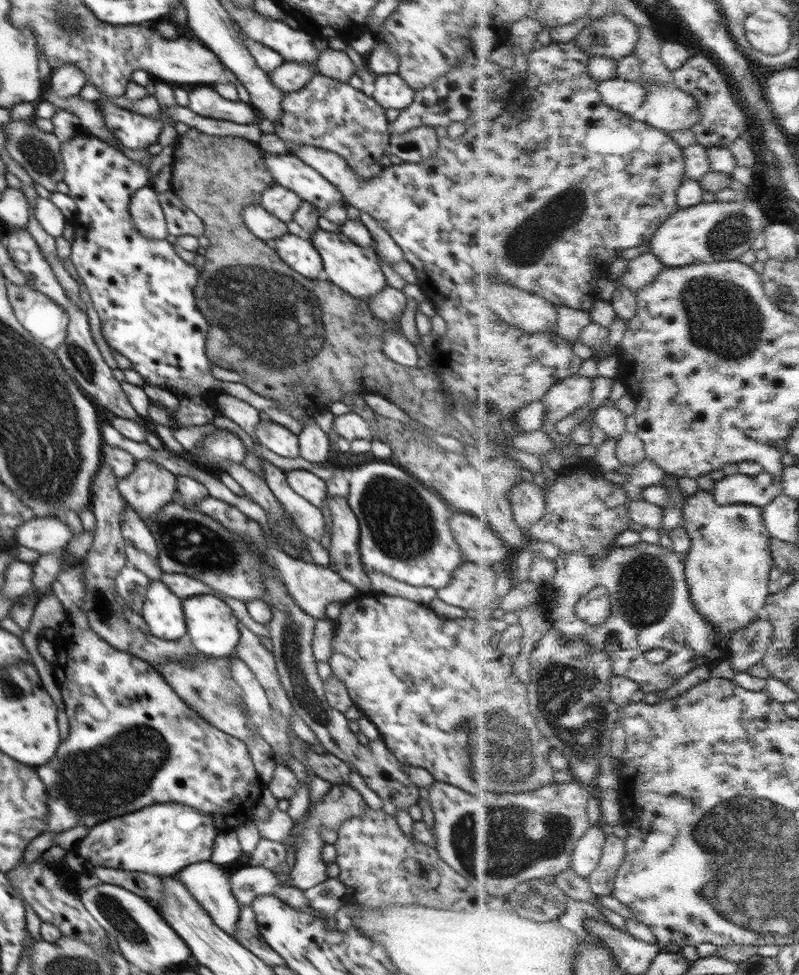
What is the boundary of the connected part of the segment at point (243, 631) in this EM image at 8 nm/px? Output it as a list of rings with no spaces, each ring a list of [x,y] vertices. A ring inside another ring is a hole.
[[[240,621],[238,628],[240,641],[235,649],[235,656],[241,659],[253,672],[256,681],[270,700],[271,709],[282,713],[282,717],[292,724],[296,710],[280,685],[273,654],[261,644],[260,637],[252,633]]]

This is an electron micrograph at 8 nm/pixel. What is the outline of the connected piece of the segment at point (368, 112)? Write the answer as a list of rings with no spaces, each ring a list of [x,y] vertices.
[[[316,74],[297,91],[282,98],[282,116],[274,123],[275,134],[284,140],[290,155],[297,146],[314,146],[340,156],[357,177],[372,180],[382,170],[382,156],[389,147],[386,109],[350,83]]]

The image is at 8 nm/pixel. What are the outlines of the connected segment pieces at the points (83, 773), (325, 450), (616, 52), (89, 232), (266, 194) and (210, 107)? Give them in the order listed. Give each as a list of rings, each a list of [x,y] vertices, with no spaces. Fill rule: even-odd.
[[[84,561],[65,566],[56,579],[52,581],[50,588],[54,596],[62,602],[62,606],[64,606],[64,611],[66,612],[65,621],[56,629],[56,636],[53,641],[56,650],[56,661],[53,666],[54,669],[60,669],[60,672],[64,674],[64,680],[62,680],[62,684],[58,683],[58,686],[62,692],[62,699],[64,699],[63,702],[65,704],[63,712],[67,714],[67,718],[69,719],[69,736],[60,742],[60,752],[56,756],[58,760],[55,758],[51,761],[52,764],[44,764],[44,766],[40,766],[36,770],[40,780],[44,782],[46,790],[48,790],[48,820],[44,831],[54,831],[60,834],[62,831],[74,828],[76,825],[86,825],[88,830],[90,830],[95,824],[101,823],[106,819],[127,815],[128,813],[142,810],[144,806],[156,803],[182,803],[204,813],[204,815],[210,815],[213,818],[212,823],[214,823],[214,827],[216,827],[216,831],[218,832],[234,830],[246,821],[251,820],[251,811],[260,802],[262,791],[266,784],[260,780],[260,775],[254,769],[253,761],[248,753],[245,742],[222,732],[219,728],[214,727],[214,725],[202,719],[196,711],[192,710],[186,702],[182,701],[176,695],[176,692],[166,683],[166,680],[161,674],[148,662],[134,657],[129,653],[120,653],[90,628],[88,617],[82,610],[84,596],[86,596],[84,568]]]
[[[314,420],[308,422],[305,428],[300,431],[300,434],[297,434],[297,437],[299,456],[302,456],[308,462],[327,464],[328,454],[331,450],[330,441],[327,434]]]
[[[624,13],[608,14],[584,28],[576,43],[594,55],[614,57],[619,61],[635,52],[642,38],[640,25]]]
[[[84,131],[81,132],[80,134],[76,134],[74,137],[69,138],[69,140],[66,140],[64,143],[61,144],[61,160],[62,163],[64,164],[64,177],[63,177],[63,182],[66,183],[66,185],[68,185],[68,197],[75,203],[76,206],[76,211],[75,211],[75,215],[72,217],[71,221],[73,222],[73,224],[78,224],[78,228],[80,228],[80,230],[84,230],[84,238],[80,238],[80,240],[82,240],[82,248],[74,248],[74,244],[71,244],[71,254],[70,254],[70,260],[72,261],[72,264],[74,264],[74,266],[76,267],[76,274],[78,274],[79,281],[82,282],[82,284],[86,285],[86,288],[88,290],[88,293],[90,293],[90,297],[92,297],[92,302],[93,302],[93,306],[96,309],[96,312],[98,313],[98,316],[100,318],[100,322],[101,322],[101,333],[104,337],[104,339],[106,340],[106,342],[109,344],[110,348],[112,349],[116,349],[118,351],[118,353],[124,355],[126,358],[128,358],[128,360],[130,360],[130,362],[132,363],[132,368],[134,370],[136,370],[136,372],[138,372],[138,374],[140,374],[140,376],[142,376],[142,378],[144,378],[146,383],[149,383],[150,385],[158,385],[158,386],[168,386],[169,389],[174,390],[176,393],[181,393],[181,395],[188,395],[189,397],[193,397],[193,396],[202,396],[206,399],[209,399],[211,402],[212,398],[215,397],[217,394],[222,394],[222,393],[227,393],[230,392],[228,386],[229,383],[228,382],[223,382],[219,379],[216,379],[211,373],[210,373],[210,368],[212,368],[213,362],[210,361],[210,359],[208,358],[208,355],[206,355],[206,334],[208,334],[208,321],[206,319],[204,319],[204,315],[200,312],[200,309],[198,309],[198,305],[196,305],[196,297],[194,296],[195,293],[195,287],[197,286],[198,280],[199,280],[199,272],[200,272],[200,268],[197,269],[196,266],[194,266],[194,264],[190,264],[188,262],[185,262],[180,255],[178,255],[176,253],[176,250],[174,250],[174,244],[166,241],[166,239],[150,239],[150,237],[145,237],[144,235],[140,234],[138,232],[138,229],[136,229],[136,225],[134,225],[134,222],[132,221],[132,216],[130,215],[129,212],[129,205],[132,199],[132,196],[134,195],[134,192],[138,191],[140,188],[143,187],[147,187],[150,186],[150,174],[148,173],[148,169],[150,168],[149,164],[140,164],[138,162],[135,162],[134,160],[129,160],[124,154],[123,152],[119,152],[118,150],[116,150],[116,148],[112,147],[111,145],[109,146],[107,143],[105,143],[102,140],[99,140],[98,137],[94,137],[92,135],[89,135],[87,133],[85,133]],[[82,250],[84,250],[84,254],[88,254],[88,256],[92,256],[92,254],[94,254],[94,258],[96,258],[96,260],[102,260],[102,262],[104,262],[104,266],[102,266],[102,270],[114,270],[114,272],[82,272],[82,270],[80,270],[80,268],[84,268],[84,270],[100,270],[100,268],[88,268],[88,266],[86,266],[86,262],[82,262],[82,266],[76,266],[76,262],[78,262],[78,264],[80,264],[80,256],[82,256],[82,258],[84,258],[84,254],[82,254]]]
[[[277,183],[266,188],[262,193],[259,206],[286,224],[293,221],[294,214],[300,209],[303,202],[295,192]]]
[[[198,85],[189,92],[187,107],[198,116],[229,120],[238,124],[258,124],[262,120],[258,110],[251,104],[224,99],[212,86],[208,85]]]

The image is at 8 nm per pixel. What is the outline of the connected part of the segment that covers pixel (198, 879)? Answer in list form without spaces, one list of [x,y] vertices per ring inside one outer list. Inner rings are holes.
[[[206,860],[188,865],[179,872],[178,879],[186,885],[192,897],[224,932],[235,938],[234,926],[240,908],[222,866]]]

